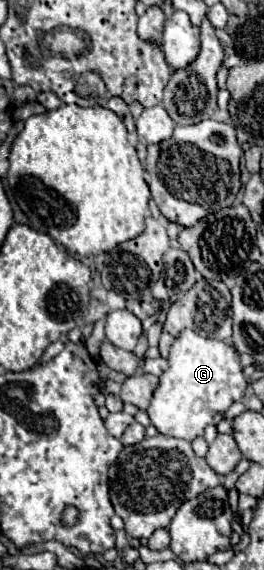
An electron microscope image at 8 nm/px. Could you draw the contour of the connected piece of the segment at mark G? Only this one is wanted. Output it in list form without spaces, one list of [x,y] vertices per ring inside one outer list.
[[[183,330],[175,338],[167,360],[169,368],[159,376],[159,386],[153,392],[147,414],[159,434],[193,442],[197,436],[203,436],[205,426],[211,424],[217,412],[225,412],[235,400],[243,398],[247,380],[239,364],[239,352],[227,342]]]

